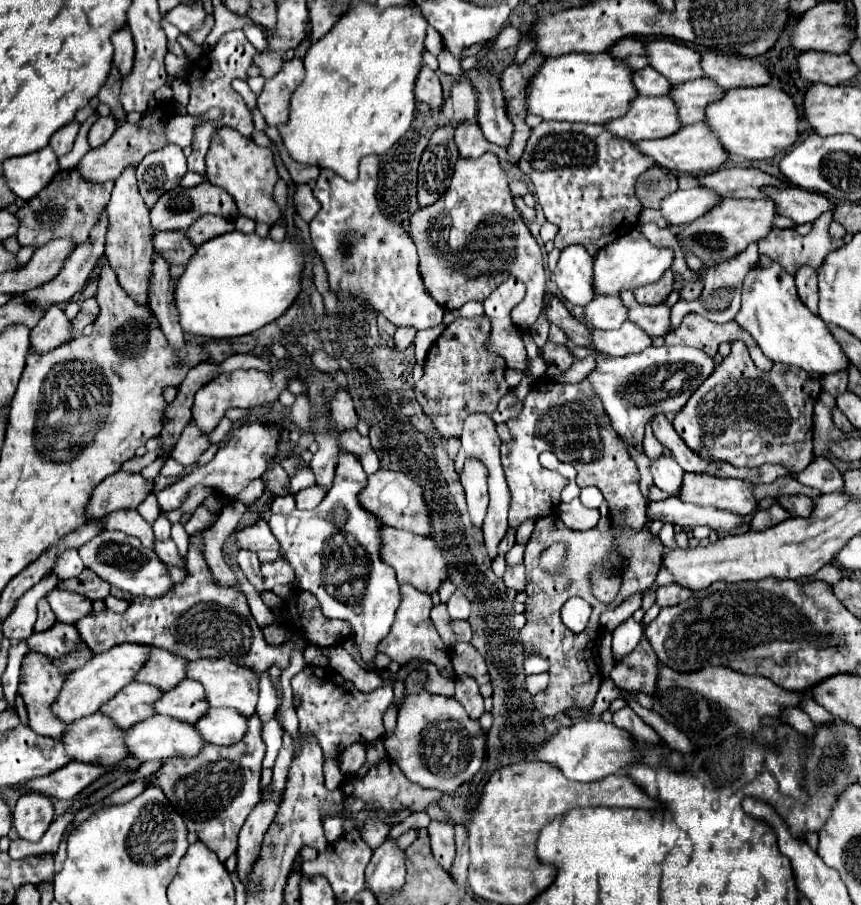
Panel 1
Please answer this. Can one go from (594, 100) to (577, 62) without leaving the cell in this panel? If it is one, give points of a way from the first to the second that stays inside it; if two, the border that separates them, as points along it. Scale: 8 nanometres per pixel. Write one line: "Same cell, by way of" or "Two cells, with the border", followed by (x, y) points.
Same cell, by way of (589, 100)

